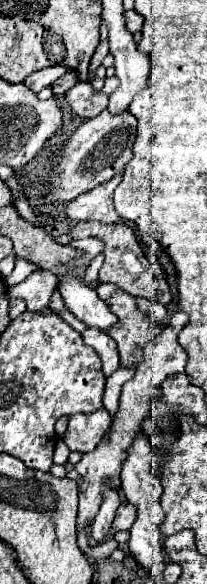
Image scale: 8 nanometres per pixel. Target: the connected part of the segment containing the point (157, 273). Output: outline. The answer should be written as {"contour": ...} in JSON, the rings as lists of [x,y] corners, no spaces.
{"contour":[[[77,222],[71,230],[69,230],[71,238],[87,238],[87,236],[95,236],[99,240],[105,242],[103,254],[105,254],[105,262],[99,270],[99,282],[111,282],[117,284],[121,290],[125,290],[131,296],[143,296],[149,300],[157,300],[161,304],[171,304],[173,302],[173,294],[167,282],[167,274],[165,270],[157,264],[151,262],[147,258],[147,254],[141,250],[135,232],[125,224],[125,222],[117,222],[117,224],[99,224],[99,222]]]}

